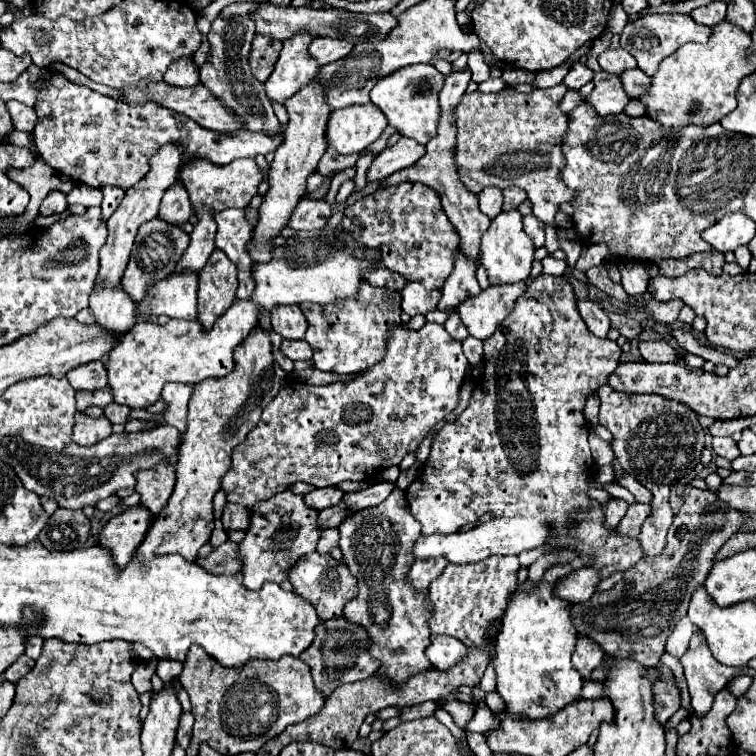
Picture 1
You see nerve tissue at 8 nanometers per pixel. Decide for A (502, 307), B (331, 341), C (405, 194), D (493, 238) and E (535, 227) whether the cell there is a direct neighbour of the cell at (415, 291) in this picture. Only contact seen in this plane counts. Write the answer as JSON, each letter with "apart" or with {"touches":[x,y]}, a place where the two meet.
{"A":"apart","B":{"touches":[401,301]},"C":{"touches":[423,285]},"D":"apart","E":"apart"}

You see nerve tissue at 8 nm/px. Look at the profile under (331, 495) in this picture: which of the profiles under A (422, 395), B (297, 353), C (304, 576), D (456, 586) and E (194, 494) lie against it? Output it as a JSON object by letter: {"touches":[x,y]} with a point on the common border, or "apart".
{"A":{"touches":[326,486]},"B":"apart","C":"apart","D":"apart","E":"apart"}

